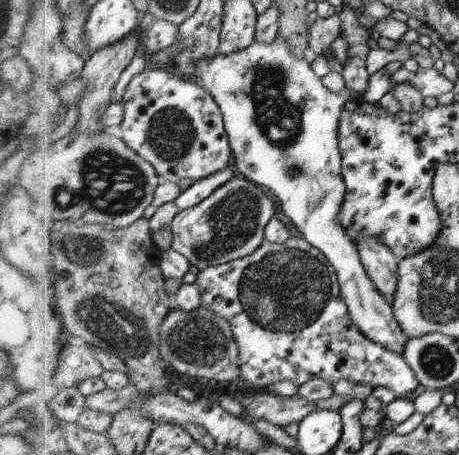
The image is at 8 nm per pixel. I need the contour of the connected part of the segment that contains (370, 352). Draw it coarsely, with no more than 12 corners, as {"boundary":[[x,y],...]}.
{"boundary":[[303,237],[200,271],[241,382],[342,378],[413,397]]}

